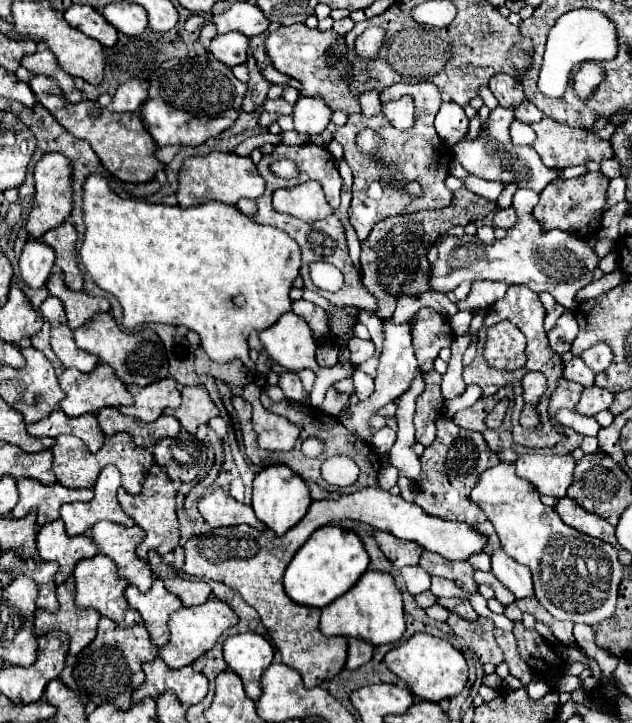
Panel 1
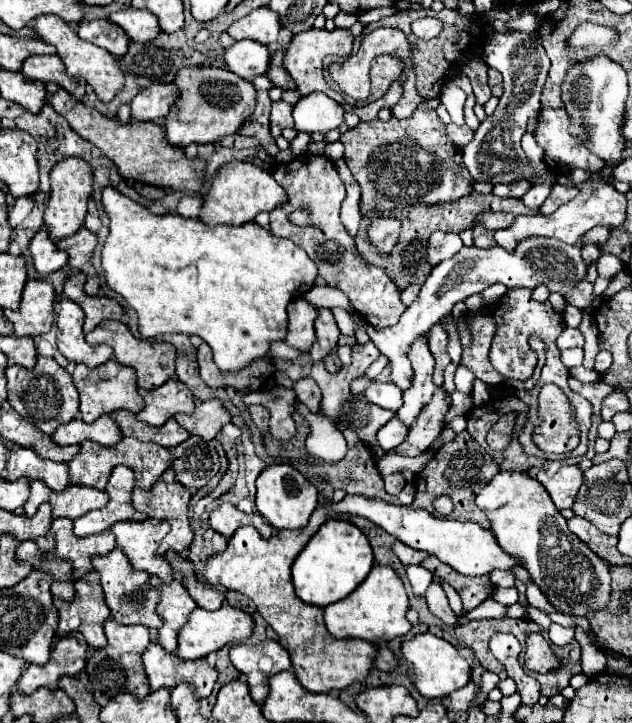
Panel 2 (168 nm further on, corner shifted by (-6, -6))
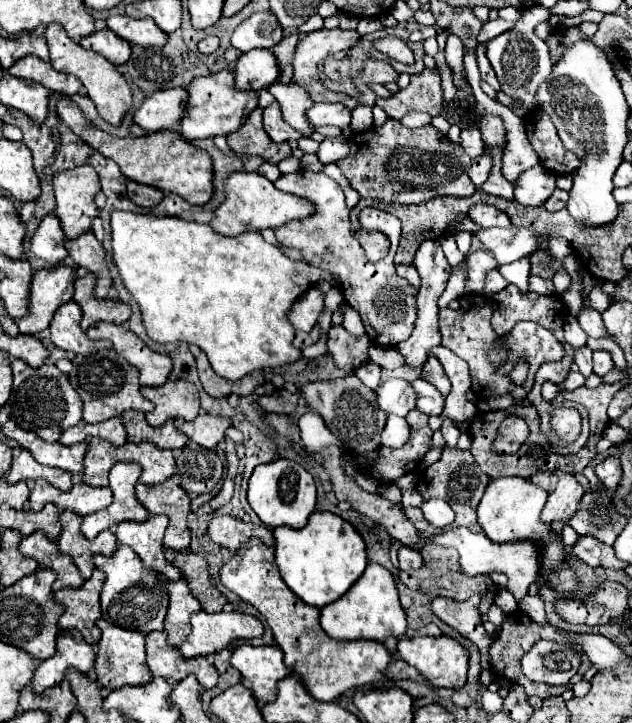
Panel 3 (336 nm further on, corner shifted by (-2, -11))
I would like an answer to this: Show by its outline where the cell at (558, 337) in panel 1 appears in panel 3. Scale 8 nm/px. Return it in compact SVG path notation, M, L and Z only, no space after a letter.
M580 347L574 351L574 363L578 365L578 369L584 373L584 377L588 377L592 373L592 351L588 347Z

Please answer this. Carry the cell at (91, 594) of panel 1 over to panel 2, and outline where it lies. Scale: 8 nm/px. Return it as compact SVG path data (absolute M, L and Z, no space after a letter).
M114 548L106 556L94 556L92 558L94 570L100 572L102 590L106 596L106 604L112 612L112 618L120 624L144 624L148 628L160 628L162 622L156 614L156 604L160 600L160 590L154 586L148 586L148 574L142 570L134 570L132 564L128 564L128 558L124 558L124 552L120 548Z

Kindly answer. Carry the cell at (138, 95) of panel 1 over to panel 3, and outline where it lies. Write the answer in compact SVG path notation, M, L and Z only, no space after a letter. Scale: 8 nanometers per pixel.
M174 87L166 91L156 91L144 99L140 109L134 113L134 123L138 123L146 133L174 129L184 115L186 89Z

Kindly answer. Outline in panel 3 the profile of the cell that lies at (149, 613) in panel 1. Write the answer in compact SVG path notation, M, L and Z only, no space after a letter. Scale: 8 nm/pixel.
M182 579L168 585L168 595L170 595L170 605L164 619L164 631L168 645L178 647L188 637L190 615L202 611L202 605L190 593L188 583L184 583Z

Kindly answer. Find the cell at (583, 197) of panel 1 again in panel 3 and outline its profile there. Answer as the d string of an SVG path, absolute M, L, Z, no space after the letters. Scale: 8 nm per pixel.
M556 189L556 191L552 193L552 197L544 203L544 207L546 207L548 211L560 211L560 209L564 209L566 201L568 201L568 191Z

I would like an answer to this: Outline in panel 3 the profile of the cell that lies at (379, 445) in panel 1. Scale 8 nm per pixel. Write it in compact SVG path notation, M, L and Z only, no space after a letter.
M388 415L386 427L382 431L382 447L400 449L406 445L408 437L410 437L410 427L408 427L406 419L398 417L398 415Z

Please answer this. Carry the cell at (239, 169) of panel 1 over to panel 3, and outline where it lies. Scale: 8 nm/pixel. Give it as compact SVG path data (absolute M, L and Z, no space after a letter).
M234 171L228 175L224 191L226 191L226 199L220 203L220 207L214 211L214 219L208 223L220 235L234 237L244 231L262 231L266 227L276 229L292 219L302 219L312 213L312 205L306 203L306 199L278 191L272 185L272 181L268 181L260 173Z

